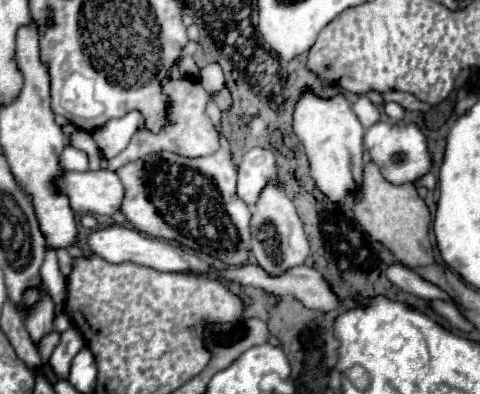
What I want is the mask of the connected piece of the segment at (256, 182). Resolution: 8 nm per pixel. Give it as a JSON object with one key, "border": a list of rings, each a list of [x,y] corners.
{"border":[[[252,148],[244,154],[238,166],[238,196],[246,204],[256,204],[262,188],[268,180],[276,178],[274,154],[264,148]]]}

